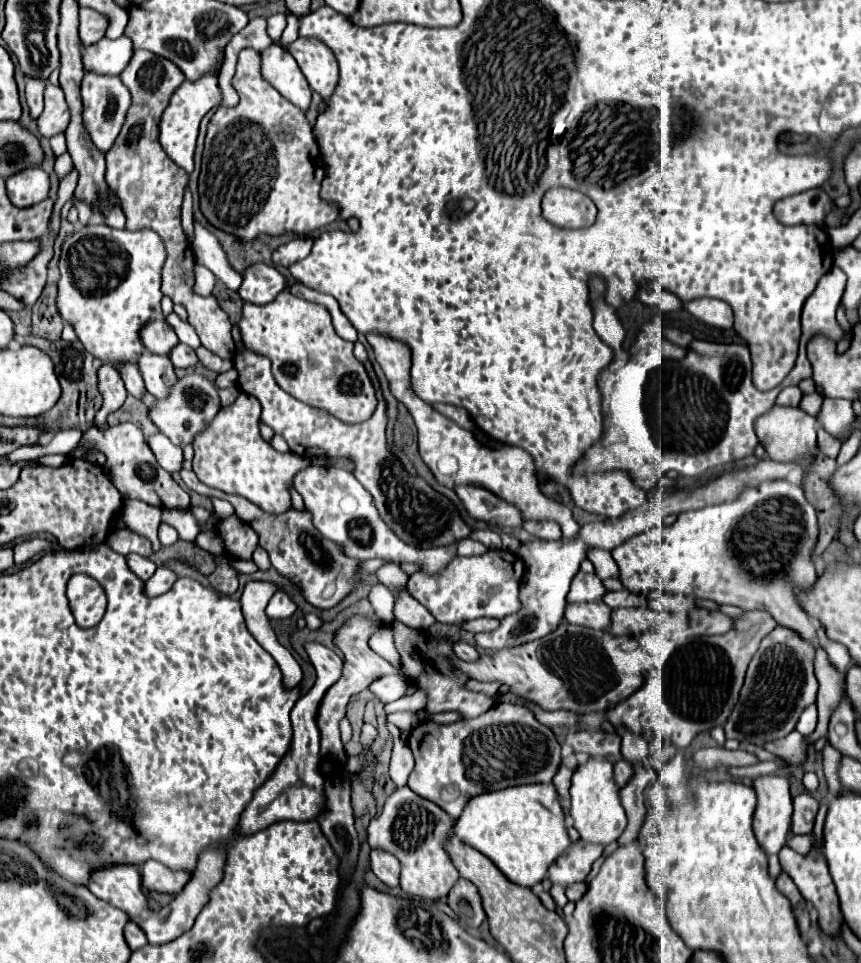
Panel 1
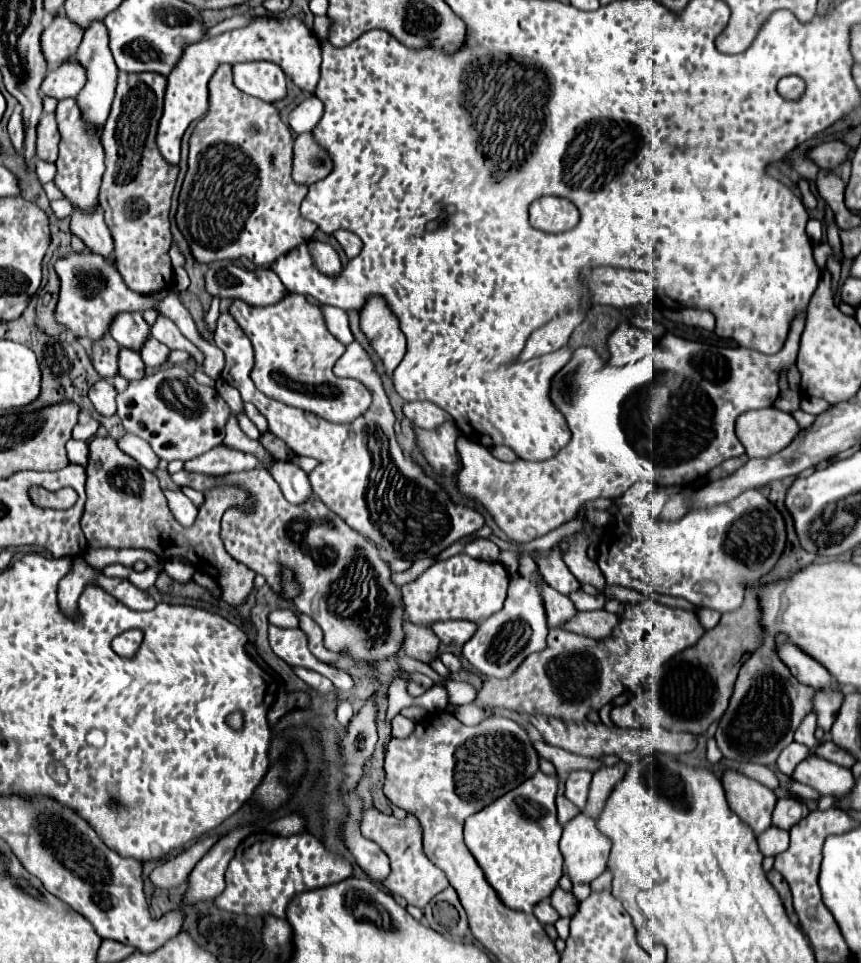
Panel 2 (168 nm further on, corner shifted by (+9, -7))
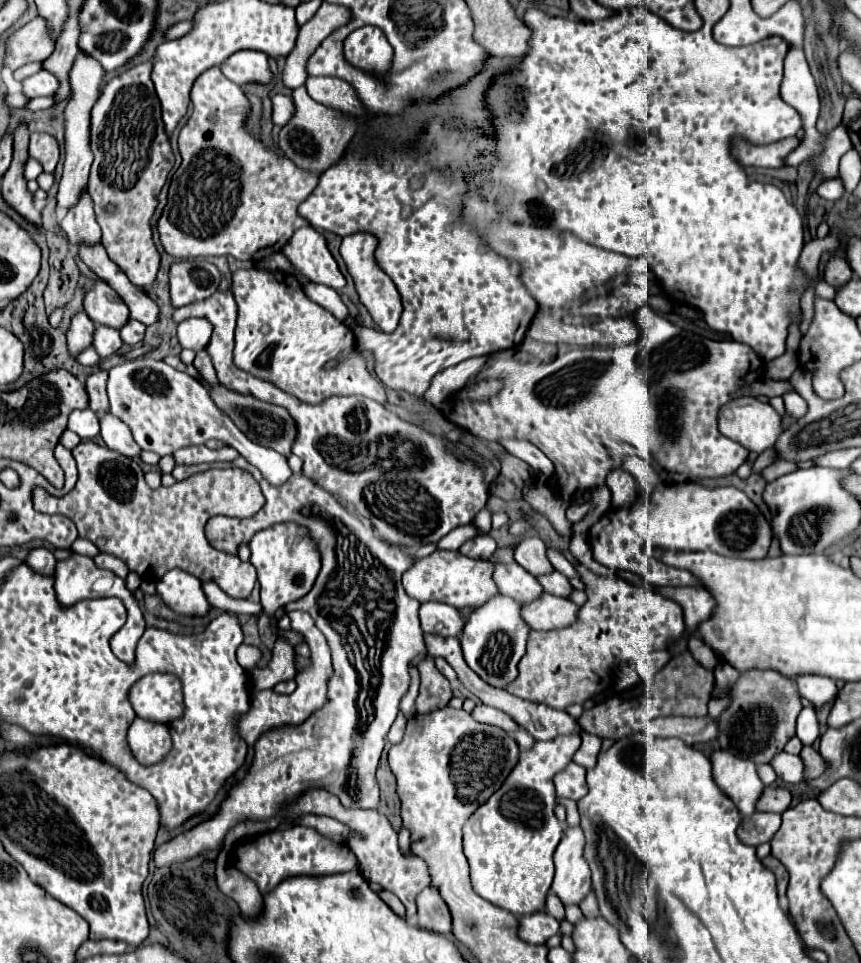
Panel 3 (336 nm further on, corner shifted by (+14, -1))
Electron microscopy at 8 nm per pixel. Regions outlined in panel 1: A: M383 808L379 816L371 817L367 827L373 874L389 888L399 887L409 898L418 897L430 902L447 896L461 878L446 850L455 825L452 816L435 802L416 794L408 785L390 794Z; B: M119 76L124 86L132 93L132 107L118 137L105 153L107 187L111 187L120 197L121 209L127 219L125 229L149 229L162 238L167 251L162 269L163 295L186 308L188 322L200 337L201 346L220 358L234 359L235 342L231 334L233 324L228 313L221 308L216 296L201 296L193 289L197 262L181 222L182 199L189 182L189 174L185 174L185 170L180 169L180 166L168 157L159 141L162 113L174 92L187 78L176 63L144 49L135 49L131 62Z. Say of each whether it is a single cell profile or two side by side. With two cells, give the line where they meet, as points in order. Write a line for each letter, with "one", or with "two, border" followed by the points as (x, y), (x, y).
A: two, border (372, 848), (387, 851), (397, 859), (400, 864), (399, 886)
B: one

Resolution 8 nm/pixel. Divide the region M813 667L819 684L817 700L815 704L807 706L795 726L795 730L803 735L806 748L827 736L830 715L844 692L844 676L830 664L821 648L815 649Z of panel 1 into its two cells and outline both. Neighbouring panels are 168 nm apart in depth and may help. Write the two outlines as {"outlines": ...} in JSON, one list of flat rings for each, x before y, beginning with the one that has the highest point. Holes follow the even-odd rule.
{"outlines":[[[821,648,815,649,813,667,819,684,816,700,818,722,812,734,803,736,806,748,814,745,819,738,827,736,830,715,838,706,844,692,844,676,830,664,826,652]],[[815,703,811,704,810,706,807,706,807,709,802,712,800,719,798,719,798,722,795,726,795,730,799,732,799,734,807,736,814,732,817,722,818,710]]]}

